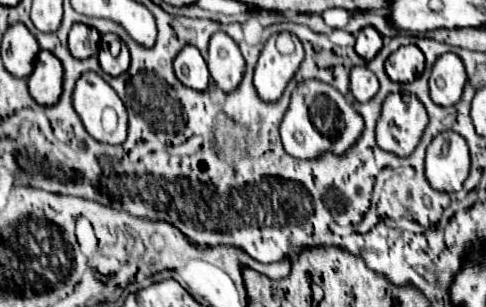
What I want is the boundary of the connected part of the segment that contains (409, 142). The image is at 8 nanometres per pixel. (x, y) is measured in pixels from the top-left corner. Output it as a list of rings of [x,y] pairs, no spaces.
[[[390,93],[376,121],[376,143],[384,151],[408,157],[416,149],[426,125],[428,115],[416,95]]]

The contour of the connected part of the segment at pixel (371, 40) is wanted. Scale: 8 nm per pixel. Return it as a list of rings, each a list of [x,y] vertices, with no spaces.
[[[364,27],[356,37],[356,53],[370,61],[382,49],[382,37],[374,27]]]

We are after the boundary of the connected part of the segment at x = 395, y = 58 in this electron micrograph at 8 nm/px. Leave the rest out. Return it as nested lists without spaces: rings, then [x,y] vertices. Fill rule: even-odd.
[[[416,45],[400,47],[386,59],[386,73],[392,81],[410,83],[424,71],[424,55]]]

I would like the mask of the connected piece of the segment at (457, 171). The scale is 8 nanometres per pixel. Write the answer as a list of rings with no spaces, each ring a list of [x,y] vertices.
[[[438,133],[426,149],[426,179],[436,191],[458,191],[468,177],[470,155],[462,135]]]

